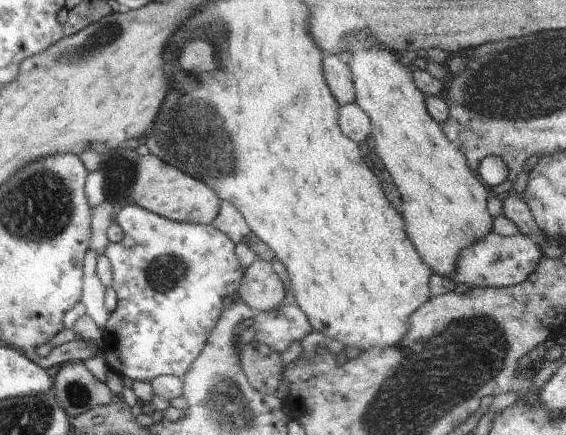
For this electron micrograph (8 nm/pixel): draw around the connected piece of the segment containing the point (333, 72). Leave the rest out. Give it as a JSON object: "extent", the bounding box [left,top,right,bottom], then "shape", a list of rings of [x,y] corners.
{"extent":[324,54,356,105],"shape":[[[326,54],[324,58],[326,82],[338,104],[347,105],[356,100],[355,86],[351,82],[351,70],[339,54]]]}

